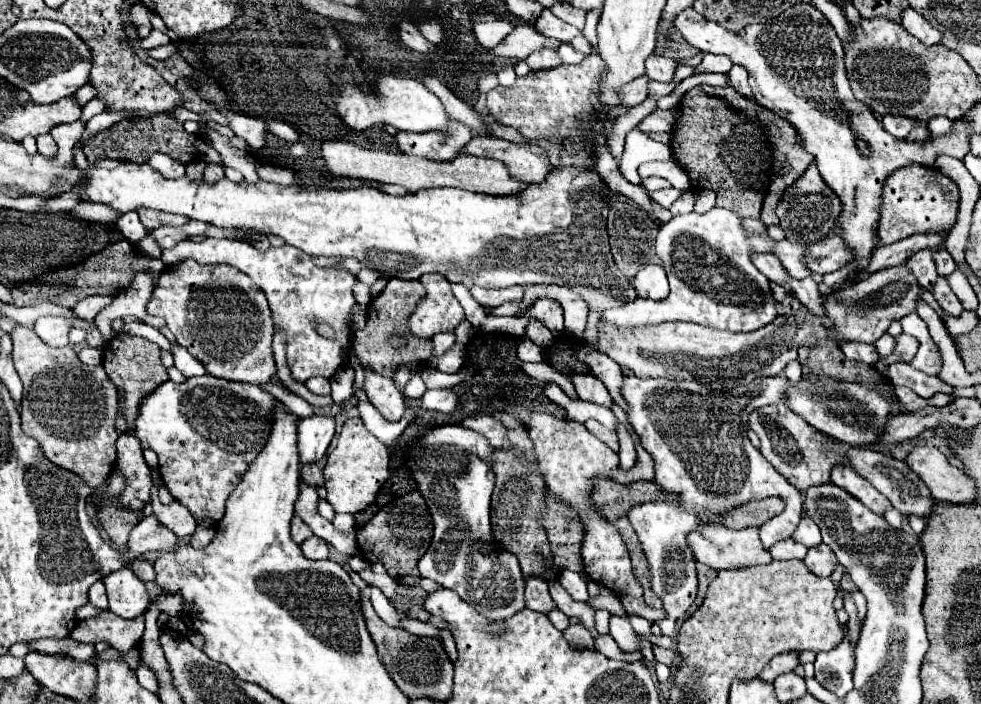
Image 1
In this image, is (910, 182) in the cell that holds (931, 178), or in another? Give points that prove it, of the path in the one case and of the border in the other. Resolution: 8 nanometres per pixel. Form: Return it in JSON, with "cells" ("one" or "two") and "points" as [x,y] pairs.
{"cells":"one","points":[[920,181]]}

